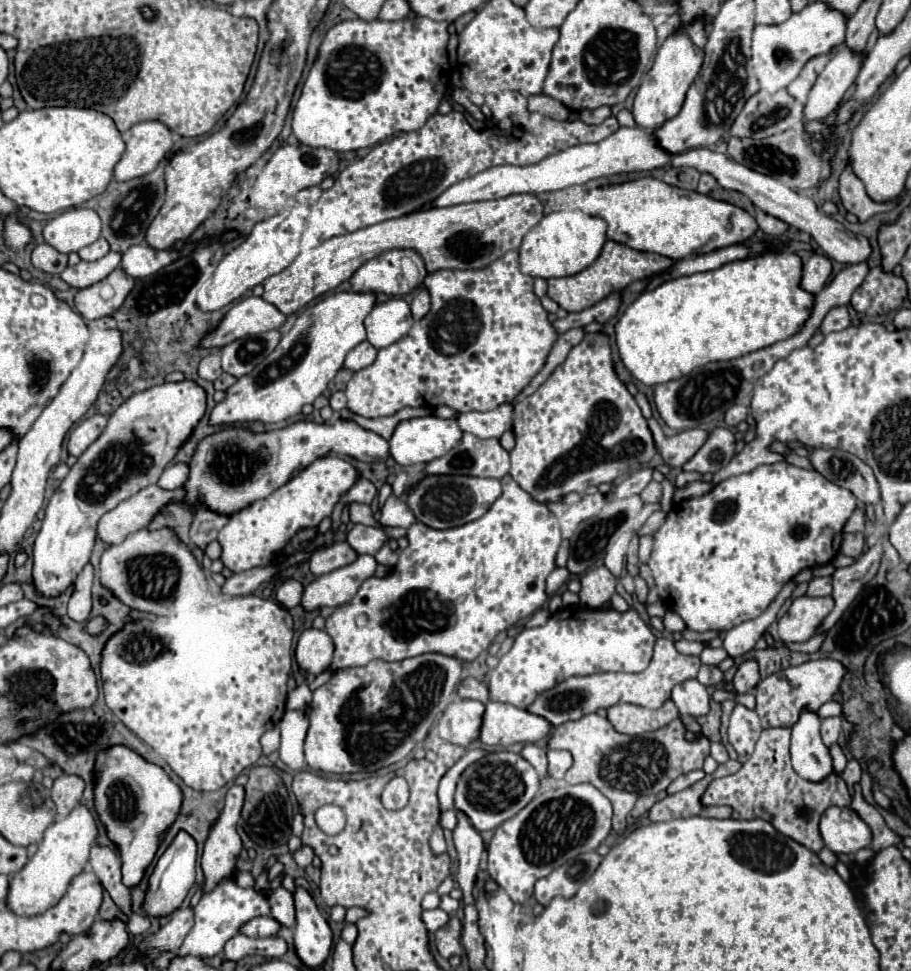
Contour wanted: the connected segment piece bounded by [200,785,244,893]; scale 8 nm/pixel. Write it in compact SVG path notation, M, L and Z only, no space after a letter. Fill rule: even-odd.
M232 785L226 793L226 805L222 809L222 815L218 817L218 823L214 823L214 827L210 829L210 835L208 835L204 849L202 849L200 865L202 865L202 873L204 873L204 883L202 883L204 893L212 891L224 877L232 877L236 873L236 859L242 851L242 841L236 833L236 823L240 819L242 803L244 803L244 789L238 785Z

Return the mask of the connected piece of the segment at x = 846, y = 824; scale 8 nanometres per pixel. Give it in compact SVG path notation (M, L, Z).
M848 807L826 809L820 819L820 835L824 839L824 847L836 855L856 853L872 841L870 827Z

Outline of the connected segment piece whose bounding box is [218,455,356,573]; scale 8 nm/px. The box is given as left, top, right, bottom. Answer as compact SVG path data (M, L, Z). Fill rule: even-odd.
M320 457L284 487L274 491L270 497L252 503L248 509L230 517L226 527L218 533L222 545L220 561L234 573L248 571L250 567L266 567L276 551L280 551L300 529L318 527L324 517L330 517L342 495L354 485L356 469L340 457Z

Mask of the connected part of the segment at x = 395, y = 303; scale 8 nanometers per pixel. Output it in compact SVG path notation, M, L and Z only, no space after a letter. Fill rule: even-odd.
M394 297L386 303L376 305L364 321L368 341L376 349L388 347L398 339L402 339L410 331L412 323L414 321L412 321L410 305L400 297Z

